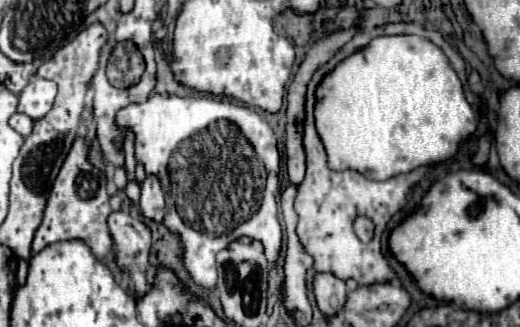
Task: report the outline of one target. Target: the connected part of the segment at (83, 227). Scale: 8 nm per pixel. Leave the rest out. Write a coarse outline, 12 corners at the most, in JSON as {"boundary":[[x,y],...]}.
{"boundary":[[78,137],[50,189],[32,253],[84,241],[112,249],[106,181]]}

